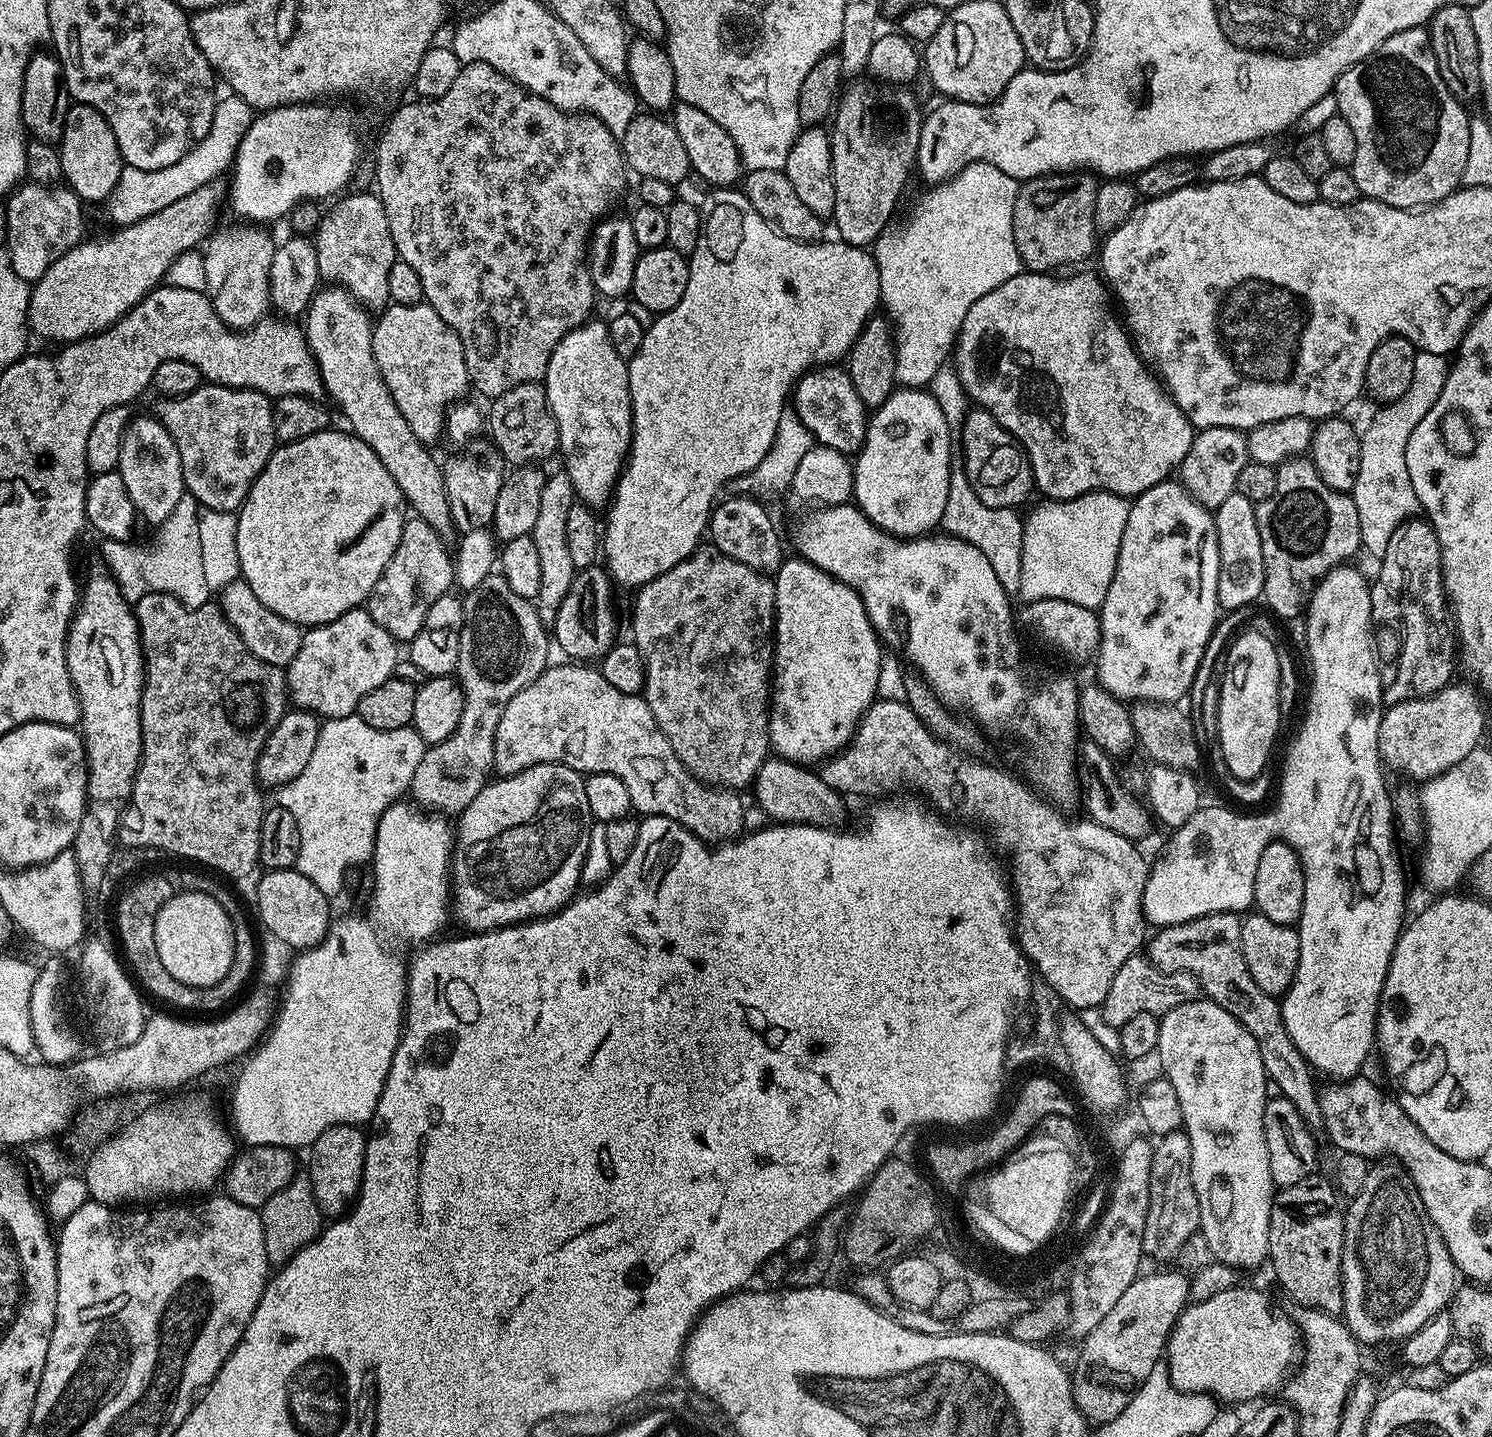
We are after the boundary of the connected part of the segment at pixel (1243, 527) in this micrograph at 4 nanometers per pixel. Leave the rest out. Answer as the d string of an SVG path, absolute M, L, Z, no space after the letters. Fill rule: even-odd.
M1232 492L1222 506L1214 509L1216 533L1218 534L1218 602L1220 608L1244 608L1259 601L1264 594L1264 555L1262 538L1258 534L1256 505L1250 498Z

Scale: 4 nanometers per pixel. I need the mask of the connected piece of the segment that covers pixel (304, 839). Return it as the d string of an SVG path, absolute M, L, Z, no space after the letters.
M355 714L321 723L310 762L306 762L298 778L280 785L278 804L288 810L298 824L300 845L295 869L306 874L322 894L336 898L344 888L348 866L367 865L371 861L378 822L384 811L397 803L403 792L405 795L411 789L414 770L418 770L418 762L422 762L425 747L424 740L411 726L398 730L374 730L374 726L362 722L362 718Z

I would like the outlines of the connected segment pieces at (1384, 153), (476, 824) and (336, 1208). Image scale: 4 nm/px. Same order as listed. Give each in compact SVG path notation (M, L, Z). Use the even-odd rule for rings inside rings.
M1427 27L1402 30L1386 38L1374 54L1340 75L1334 89L1335 96L1335 111L1346 118L1358 142L1351 169L1361 197L1395 208L1423 210L1445 200L1461 187L1469 151L1470 116L1464 113L1465 105L1450 94L1446 82L1442 82L1442 74L1438 74L1438 62L1430 46Z
M539 764L530 766L513 776L500 776L484 785L478 798L474 798L474 802L470 802L470 806L466 806L466 810L460 813L458 823L454 828L454 851L450 876L454 881L454 920L455 923L457 920L464 927L461 929L475 934L490 932L493 928L506 928L510 924L519 924L541 916L550 916L554 912L559 912L569 900L573 899L574 893L577 891L575 888L578 888L580 884L580 867L586 858L586 850L594 823L590 814L590 806L586 803L584 776L581 773L575 772L565 764Z
M339 1124L328 1128L313 1142L308 1156L306 1174L314 1186L314 1198L321 1213L328 1218L339 1218L356 1203L364 1173L364 1145L366 1136L357 1125Z

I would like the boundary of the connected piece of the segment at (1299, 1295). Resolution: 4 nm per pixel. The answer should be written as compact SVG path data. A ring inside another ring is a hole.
M1313 1174L1273 1195L1268 1260L1277 1282L1290 1299L1297 1300L1300 1308L1313 1308L1331 1316L1340 1316L1344 1310L1340 1267L1345 1213L1336 1209L1338 1192L1329 1181L1328 1184L1320 1174Z

